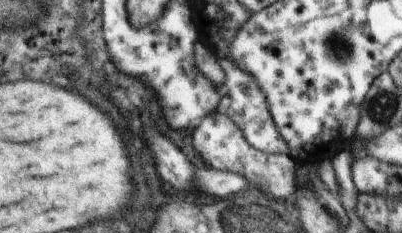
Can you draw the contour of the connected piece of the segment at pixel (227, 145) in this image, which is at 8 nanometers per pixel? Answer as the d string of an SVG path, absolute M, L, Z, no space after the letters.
M212 112L202 118L192 132L192 146L208 168L241 174L247 180L248 188L256 188L274 200L282 201L298 191L295 187L296 162L288 154L262 154L247 142L240 127L228 115Z

